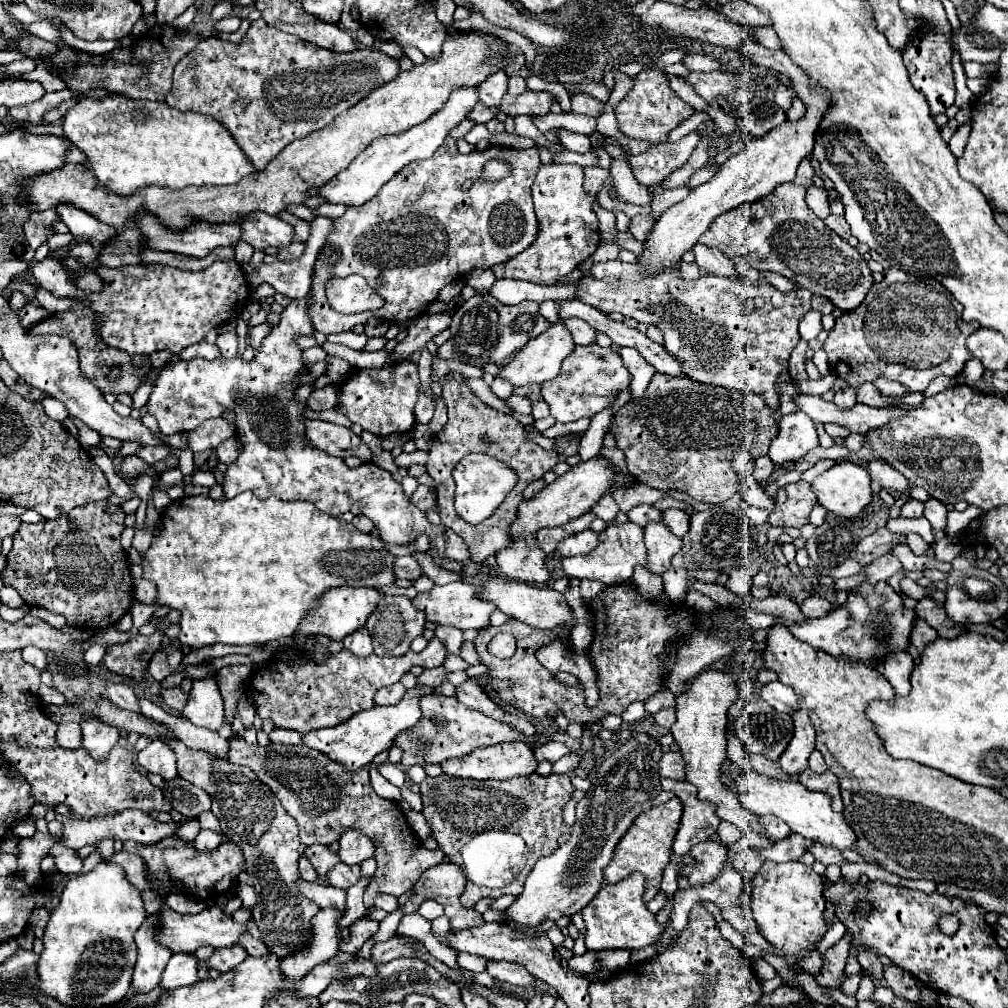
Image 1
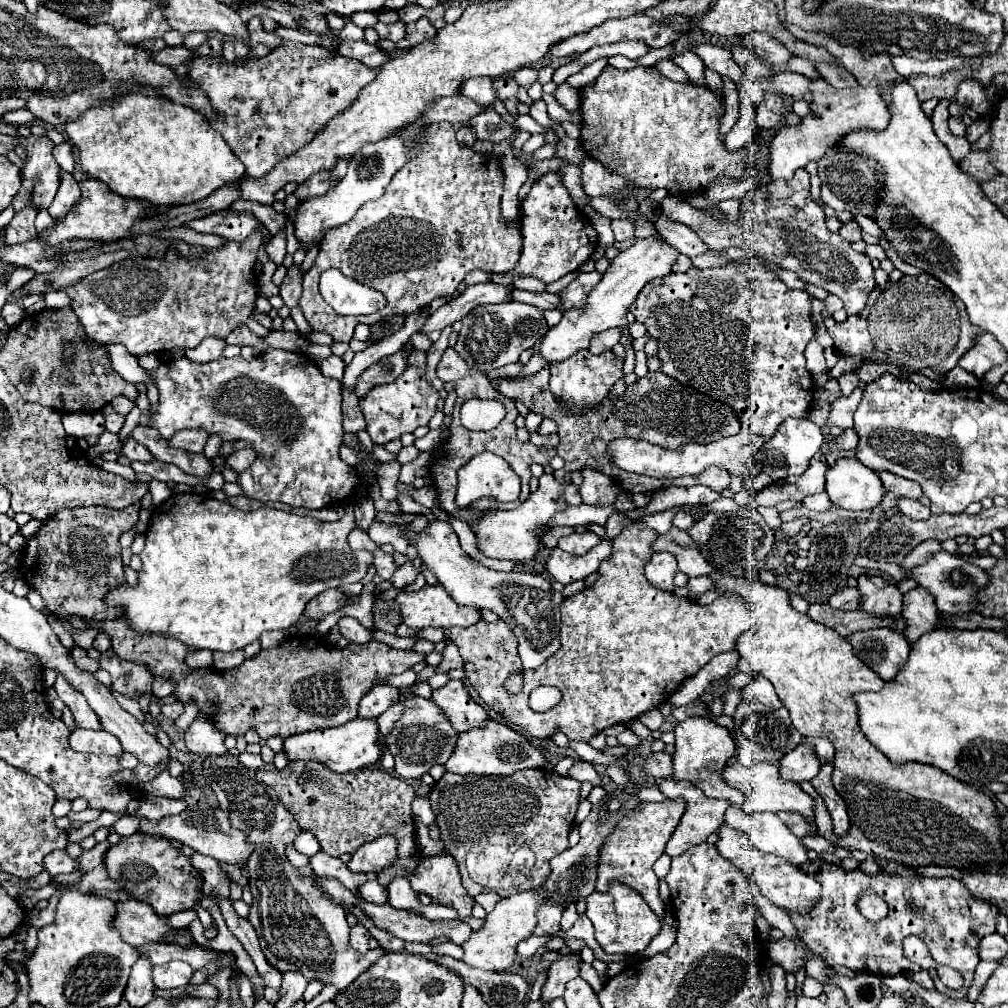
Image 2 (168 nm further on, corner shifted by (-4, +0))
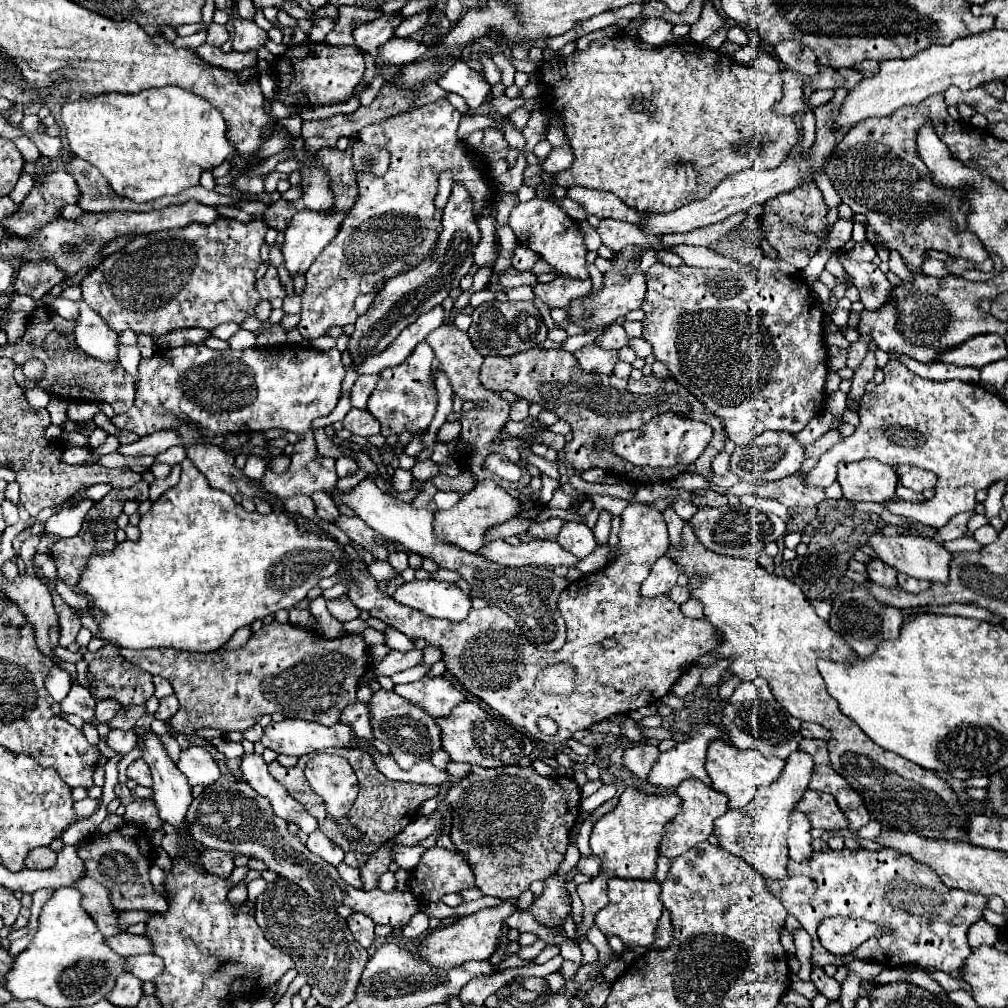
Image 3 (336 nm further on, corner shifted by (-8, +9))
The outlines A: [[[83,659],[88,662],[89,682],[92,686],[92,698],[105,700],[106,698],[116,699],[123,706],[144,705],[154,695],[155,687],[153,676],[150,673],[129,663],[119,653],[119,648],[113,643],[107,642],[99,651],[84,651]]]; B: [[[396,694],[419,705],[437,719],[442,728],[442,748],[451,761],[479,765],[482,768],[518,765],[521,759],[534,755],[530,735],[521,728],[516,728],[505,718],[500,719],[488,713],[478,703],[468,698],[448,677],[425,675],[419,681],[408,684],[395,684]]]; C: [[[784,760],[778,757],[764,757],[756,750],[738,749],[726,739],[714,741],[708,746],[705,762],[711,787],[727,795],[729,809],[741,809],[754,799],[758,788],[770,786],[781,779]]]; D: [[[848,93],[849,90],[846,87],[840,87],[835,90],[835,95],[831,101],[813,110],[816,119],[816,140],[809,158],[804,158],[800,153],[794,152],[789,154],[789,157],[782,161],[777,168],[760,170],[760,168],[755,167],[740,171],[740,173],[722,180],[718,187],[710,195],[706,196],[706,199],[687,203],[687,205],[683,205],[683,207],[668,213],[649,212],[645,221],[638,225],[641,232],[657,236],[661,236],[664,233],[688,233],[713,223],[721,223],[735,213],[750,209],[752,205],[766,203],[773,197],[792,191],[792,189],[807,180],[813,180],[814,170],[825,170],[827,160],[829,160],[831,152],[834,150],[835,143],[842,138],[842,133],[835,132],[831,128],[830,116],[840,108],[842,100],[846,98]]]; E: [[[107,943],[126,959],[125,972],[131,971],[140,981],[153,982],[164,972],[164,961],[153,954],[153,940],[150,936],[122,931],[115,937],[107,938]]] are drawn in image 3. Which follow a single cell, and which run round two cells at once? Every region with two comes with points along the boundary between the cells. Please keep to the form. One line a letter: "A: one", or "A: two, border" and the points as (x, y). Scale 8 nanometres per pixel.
A: one
B: two, border (469, 698), (458, 704), (448, 716), (440, 717), (437, 720)
C: one
D: one
E: two, border (152, 954), (143, 953), (125, 958)

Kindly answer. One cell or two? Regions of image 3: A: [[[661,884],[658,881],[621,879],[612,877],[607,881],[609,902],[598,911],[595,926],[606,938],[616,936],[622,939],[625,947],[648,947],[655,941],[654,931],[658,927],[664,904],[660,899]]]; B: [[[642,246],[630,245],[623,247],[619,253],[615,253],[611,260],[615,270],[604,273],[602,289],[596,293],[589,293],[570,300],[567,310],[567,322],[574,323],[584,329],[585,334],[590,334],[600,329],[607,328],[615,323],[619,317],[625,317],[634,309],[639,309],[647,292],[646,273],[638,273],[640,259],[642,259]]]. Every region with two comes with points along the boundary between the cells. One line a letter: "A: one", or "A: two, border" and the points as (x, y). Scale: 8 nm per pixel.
A: one
B: one

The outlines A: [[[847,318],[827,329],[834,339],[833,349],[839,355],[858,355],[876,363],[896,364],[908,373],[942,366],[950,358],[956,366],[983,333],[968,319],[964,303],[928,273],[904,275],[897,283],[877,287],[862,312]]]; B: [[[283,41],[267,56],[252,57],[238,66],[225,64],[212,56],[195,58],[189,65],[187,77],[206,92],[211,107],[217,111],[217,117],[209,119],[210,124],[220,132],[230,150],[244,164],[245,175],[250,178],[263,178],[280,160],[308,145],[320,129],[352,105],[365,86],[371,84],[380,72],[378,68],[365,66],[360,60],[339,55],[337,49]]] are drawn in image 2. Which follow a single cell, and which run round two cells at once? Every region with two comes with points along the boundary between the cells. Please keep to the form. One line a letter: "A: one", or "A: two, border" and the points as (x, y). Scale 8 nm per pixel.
A: one
B: one

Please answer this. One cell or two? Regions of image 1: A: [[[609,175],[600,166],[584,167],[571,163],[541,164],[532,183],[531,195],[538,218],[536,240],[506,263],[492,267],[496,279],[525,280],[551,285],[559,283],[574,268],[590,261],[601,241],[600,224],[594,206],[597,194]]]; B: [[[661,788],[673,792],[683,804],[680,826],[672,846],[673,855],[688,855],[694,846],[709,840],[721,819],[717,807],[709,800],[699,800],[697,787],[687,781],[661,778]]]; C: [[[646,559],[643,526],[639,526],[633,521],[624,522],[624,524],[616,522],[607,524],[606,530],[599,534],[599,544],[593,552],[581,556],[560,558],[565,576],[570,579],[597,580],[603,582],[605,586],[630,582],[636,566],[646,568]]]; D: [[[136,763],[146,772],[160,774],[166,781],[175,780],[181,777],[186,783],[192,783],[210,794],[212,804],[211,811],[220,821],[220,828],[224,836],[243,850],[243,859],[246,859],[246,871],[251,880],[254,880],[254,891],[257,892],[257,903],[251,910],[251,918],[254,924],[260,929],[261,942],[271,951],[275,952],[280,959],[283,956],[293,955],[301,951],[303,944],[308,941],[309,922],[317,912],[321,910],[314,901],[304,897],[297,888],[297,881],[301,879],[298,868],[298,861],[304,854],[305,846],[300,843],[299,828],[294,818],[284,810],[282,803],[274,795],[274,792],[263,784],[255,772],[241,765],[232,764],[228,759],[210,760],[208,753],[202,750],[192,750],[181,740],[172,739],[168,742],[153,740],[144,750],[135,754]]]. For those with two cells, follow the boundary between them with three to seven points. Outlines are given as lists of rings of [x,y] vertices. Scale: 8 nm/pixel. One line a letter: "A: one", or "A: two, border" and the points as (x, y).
A: two, border (584, 169), (583, 187), (596, 197)
B: one
C: one
D: two, border (168, 742), (167, 745), (173, 752), (176, 761), (177, 776)

